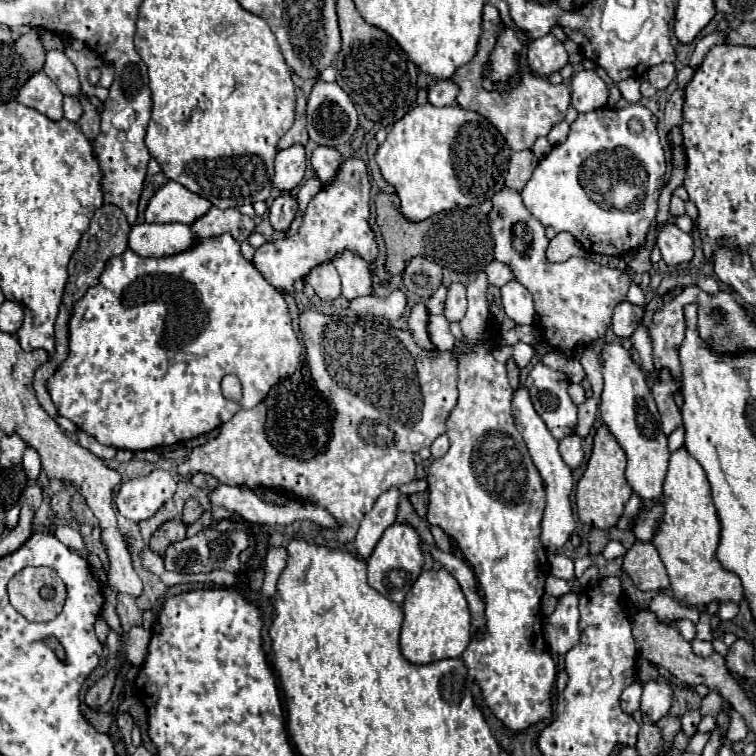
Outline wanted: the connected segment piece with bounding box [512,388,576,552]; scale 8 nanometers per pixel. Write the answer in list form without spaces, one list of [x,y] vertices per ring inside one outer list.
[[[518,388],[514,392],[514,396],[512,396],[512,414],[514,414],[516,428],[522,434],[524,442],[526,442],[526,446],[530,450],[530,456],[532,456],[532,460],[534,460],[534,464],[536,464],[542,480],[544,480],[544,488],[546,488],[546,510],[544,510],[544,518],[542,518],[542,544],[544,544],[544,548],[548,552],[556,552],[558,548],[562,548],[570,540],[570,536],[574,532],[574,526],[576,526],[574,514],[572,514],[572,504],[570,504],[570,492],[572,492],[572,486],[574,486],[572,470],[560,458],[558,442],[552,438],[546,424],[536,414],[526,388]]]

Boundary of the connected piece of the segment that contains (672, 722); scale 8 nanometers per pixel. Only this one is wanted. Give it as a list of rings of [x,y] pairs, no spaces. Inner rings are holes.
[[[665,716],[659,722],[657,726],[662,731],[662,737],[665,742],[673,742],[675,734],[681,730],[681,718]]]

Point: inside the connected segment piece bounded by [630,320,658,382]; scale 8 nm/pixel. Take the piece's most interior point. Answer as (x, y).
(639, 339)

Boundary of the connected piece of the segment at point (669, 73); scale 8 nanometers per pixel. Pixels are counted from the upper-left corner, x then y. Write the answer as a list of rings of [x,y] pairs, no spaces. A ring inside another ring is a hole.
[[[664,62],[664,64],[660,64],[660,66],[652,66],[652,68],[646,72],[646,78],[650,80],[650,84],[652,84],[654,88],[658,88],[658,90],[666,88],[666,86],[672,82],[674,76],[676,76],[676,68],[674,68],[674,64],[670,64],[670,62]]]

